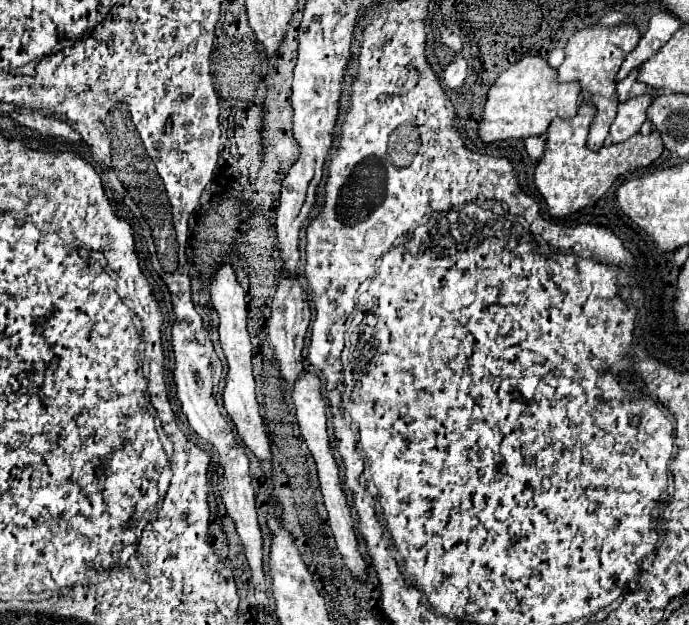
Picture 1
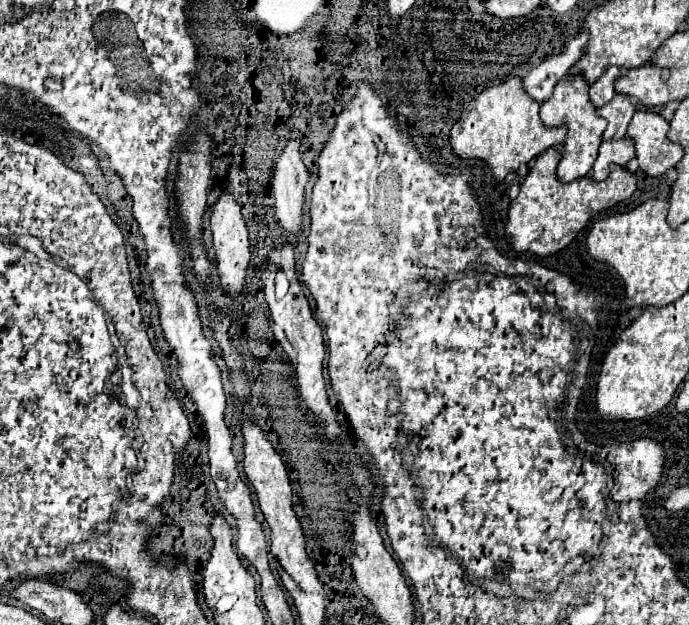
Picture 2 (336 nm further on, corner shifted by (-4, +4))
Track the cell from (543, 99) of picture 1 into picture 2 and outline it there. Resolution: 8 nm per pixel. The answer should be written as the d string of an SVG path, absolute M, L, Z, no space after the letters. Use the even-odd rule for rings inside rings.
M519 76L483 90L451 128L453 152L461 158L485 160L489 168L493 168L495 178L503 180L511 170L519 168L519 164L529 162L551 146L561 146L565 140L565 128L545 128L545 124L541 124L539 106L541 104L521 88Z

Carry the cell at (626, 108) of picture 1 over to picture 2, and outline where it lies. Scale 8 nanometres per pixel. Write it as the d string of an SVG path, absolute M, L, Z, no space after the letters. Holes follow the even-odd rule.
M625 136L621 140L605 140L599 148L599 156L593 164L591 178L593 180L605 180L609 176L609 166L611 164L627 164L635 156L633 152L633 142Z

